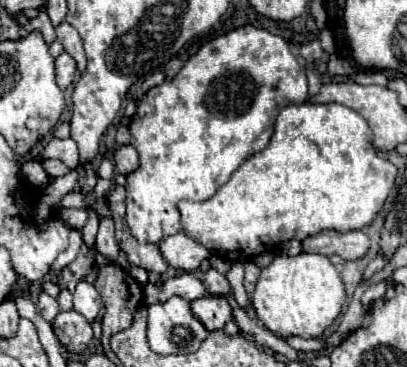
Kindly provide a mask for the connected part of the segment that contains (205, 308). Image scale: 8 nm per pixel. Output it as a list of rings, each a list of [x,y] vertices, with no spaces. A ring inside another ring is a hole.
[[[210,295],[200,297],[196,301],[190,301],[190,309],[192,309],[194,317],[208,331],[222,329],[232,319],[232,309],[224,297],[210,297]]]

